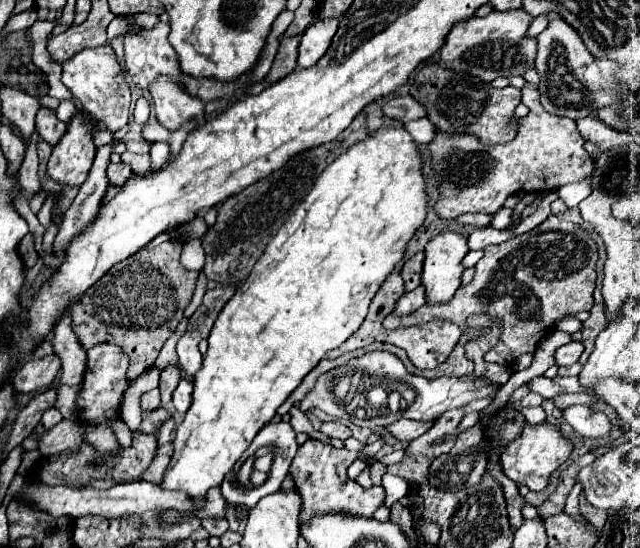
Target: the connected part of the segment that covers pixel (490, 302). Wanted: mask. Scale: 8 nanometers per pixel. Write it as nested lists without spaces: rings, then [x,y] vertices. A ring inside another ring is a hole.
[[[549,216],[543,224],[539,224],[537,228],[509,238],[507,242],[501,244],[493,244],[483,248],[483,258],[475,264],[475,276],[467,286],[461,286],[455,292],[455,298],[451,298],[451,302],[445,302],[443,306],[421,306],[415,314],[403,316],[403,318],[395,318],[395,316],[387,316],[383,326],[387,330],[395,330],[395,328],[405,328],[405,326],[423,326],[431,320],[449,320],[453,324],[457,324],[463,332],[465,332],[465,320],[475,314],[475,312],[487,312],[491,314],[499,326],[501,326],[501,338],[495,344],[495,348],[491,348],[491,352],[487,352],[485,360],[487,362],[497,362],[497,364],[507,364],[511,366],[515,362],[515,358],[519,358],[521,354],[527,352],[535,352],[539,340],[565,316],[577,316],[583,310],[591,310],[593,306],[593,290],[595,290],[595,262],[597,262],[597,246],[595,242],[589,238],[589,234],[579,228],[573,222],[567,222],[559,216]]]

